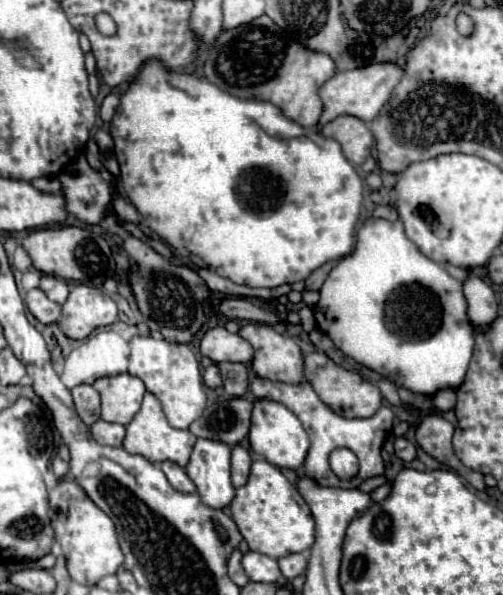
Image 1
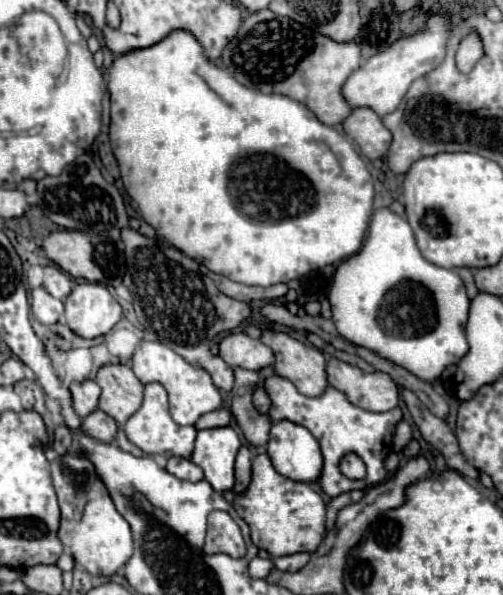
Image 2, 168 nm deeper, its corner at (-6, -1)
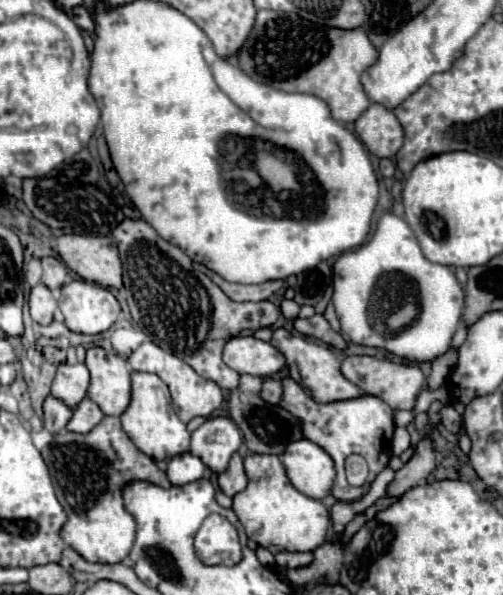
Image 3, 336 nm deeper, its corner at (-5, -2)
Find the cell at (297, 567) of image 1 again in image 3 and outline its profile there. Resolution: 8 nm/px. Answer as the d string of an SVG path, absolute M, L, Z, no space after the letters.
M278 552L274 558L280 568L302 568L314 560L314 554L312 552Z

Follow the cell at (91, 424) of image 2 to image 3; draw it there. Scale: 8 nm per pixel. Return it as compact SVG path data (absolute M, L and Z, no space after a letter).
M84 398L82 402L78 402L78 406L74 408L74 414L70 418L70 422L66 424L68 430L72 432L90 432L100 420L104 418L104 414L100 412L100 408L90 400L90 398Z

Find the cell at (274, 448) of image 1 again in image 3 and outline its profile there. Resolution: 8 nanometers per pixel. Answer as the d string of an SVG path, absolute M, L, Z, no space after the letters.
M306 438L292 442L288 444L282 462L290 482L302 494L318 500L324 500L330 494L336 478L336 468L334 460L318 444Z

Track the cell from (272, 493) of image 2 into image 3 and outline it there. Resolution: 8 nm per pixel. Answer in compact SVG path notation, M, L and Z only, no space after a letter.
M250 454L244 458L248 476L246 490L238 492L232 500L232 510L238 514L246 536L258 546L276 552L308 552L326 542L330 528L330 512L320 500L312 500L298 492L286 476L286 468L278 456Z

